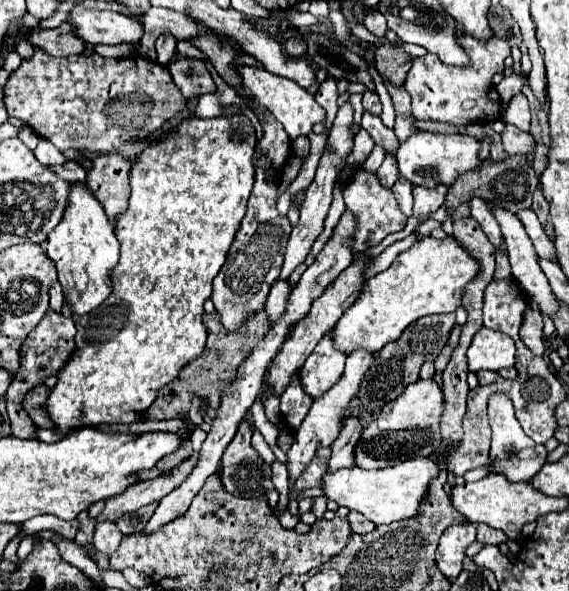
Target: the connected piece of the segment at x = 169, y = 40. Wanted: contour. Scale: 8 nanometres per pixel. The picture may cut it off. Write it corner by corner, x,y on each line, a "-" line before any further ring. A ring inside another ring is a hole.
161,34
157,38
157,62
167,66
173,58
175,58
175,52
177,52
177,40
173,38
173,34

